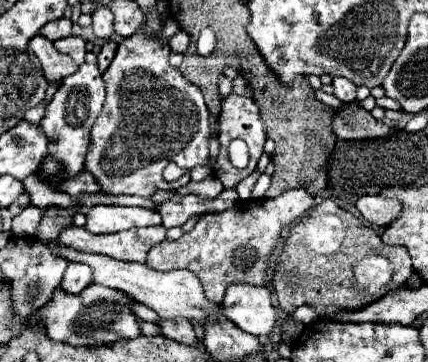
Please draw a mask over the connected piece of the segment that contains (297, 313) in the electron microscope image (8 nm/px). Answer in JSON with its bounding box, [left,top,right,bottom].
[291,305,318,324]

